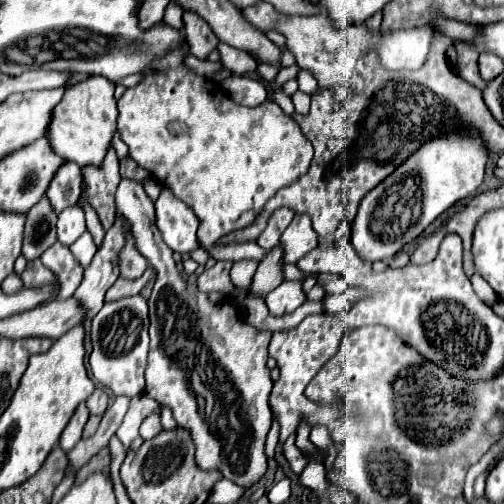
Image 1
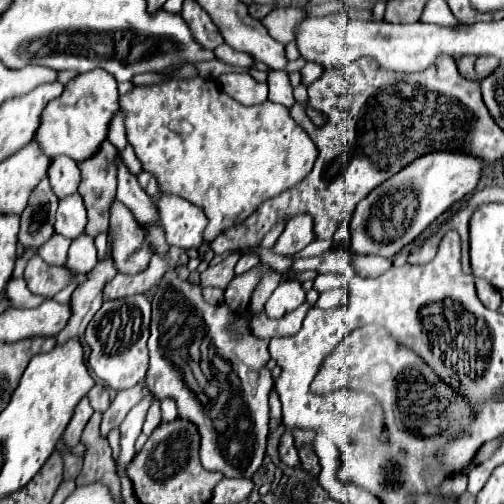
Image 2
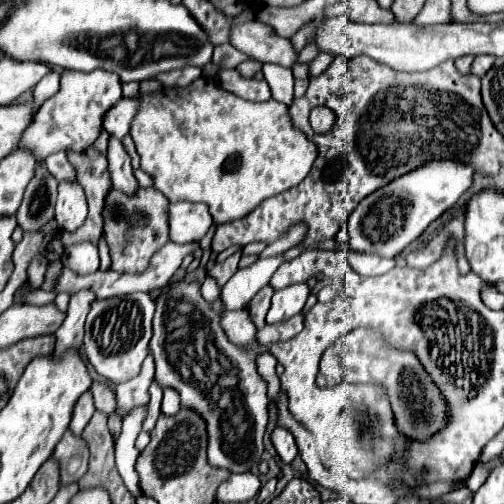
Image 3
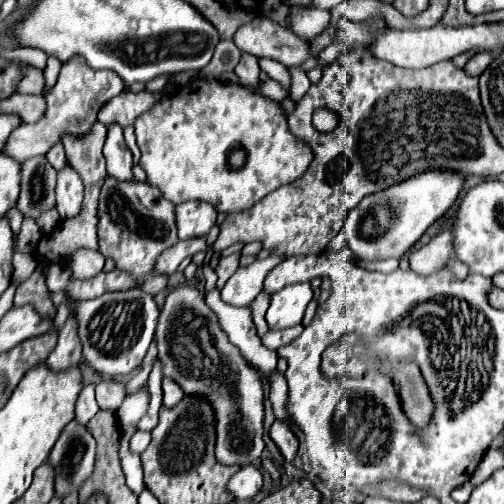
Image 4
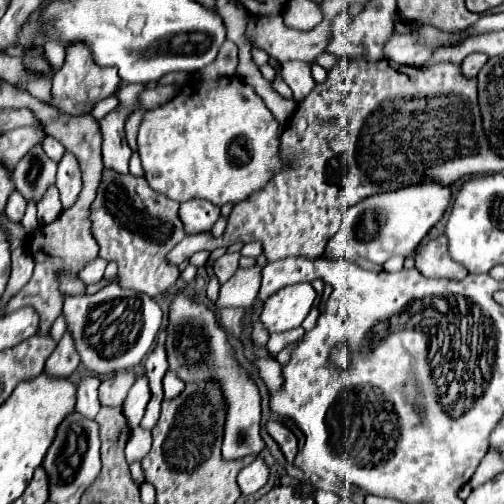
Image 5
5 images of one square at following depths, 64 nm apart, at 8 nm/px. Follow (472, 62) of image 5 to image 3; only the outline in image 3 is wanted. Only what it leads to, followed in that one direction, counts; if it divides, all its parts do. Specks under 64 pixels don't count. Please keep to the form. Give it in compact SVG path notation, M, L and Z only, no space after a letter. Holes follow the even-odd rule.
M476 56L474 58L474 64L472 64L472 74L476 74L476 76L482 78L492 68L494 60L496 58L492 58L492 56Z

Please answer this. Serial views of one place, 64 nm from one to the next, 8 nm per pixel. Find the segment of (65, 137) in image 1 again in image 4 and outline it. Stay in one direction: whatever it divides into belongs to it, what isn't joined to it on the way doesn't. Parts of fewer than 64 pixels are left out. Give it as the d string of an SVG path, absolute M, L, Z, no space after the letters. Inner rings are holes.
M72 60L68 64L62 66L56 88L52 88L52 92L48 92L46 98L46 112L44 116L34 122L34 124L22 124L8 140L4 154L24 162L28 158L34 156L46 156L48 150L56 144L62 142L64 136L76 136L82 138L86 134L90 134L92 124L98 120L98 110L112 100L114 96L122 94L124 90L124 82L120 80L120 76L116 76L116 72L108 72L108 70L92 70L88 68L82 60Z

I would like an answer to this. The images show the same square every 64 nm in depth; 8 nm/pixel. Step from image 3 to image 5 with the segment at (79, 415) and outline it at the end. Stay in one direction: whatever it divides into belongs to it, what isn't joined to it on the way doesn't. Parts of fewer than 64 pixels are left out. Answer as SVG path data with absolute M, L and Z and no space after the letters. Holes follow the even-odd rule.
M86 376L82 378L82 382L78 384L78 402L76 402L76 412L82 414L84 418L94 418L100 410L100 402L98 402L98 386L100 380L94 376Z

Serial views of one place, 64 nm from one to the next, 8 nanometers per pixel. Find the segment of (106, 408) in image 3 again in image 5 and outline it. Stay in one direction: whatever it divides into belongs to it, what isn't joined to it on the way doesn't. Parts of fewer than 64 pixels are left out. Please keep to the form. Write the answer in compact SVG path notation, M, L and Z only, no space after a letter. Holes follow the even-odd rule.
M118 372L118 374L102 380L102 384L98 388L100 404L102 406L122 406L134 380L136 380L134 372Z

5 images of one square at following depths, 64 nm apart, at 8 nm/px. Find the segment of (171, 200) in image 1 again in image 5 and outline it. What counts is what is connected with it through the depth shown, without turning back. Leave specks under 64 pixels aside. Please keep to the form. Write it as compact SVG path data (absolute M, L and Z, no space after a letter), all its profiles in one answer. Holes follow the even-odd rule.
M188 200L180 204L180 220L186 234L210 232L214 222L220 218L220 208L204 200Z

